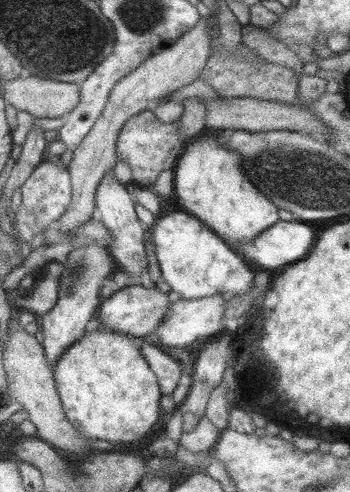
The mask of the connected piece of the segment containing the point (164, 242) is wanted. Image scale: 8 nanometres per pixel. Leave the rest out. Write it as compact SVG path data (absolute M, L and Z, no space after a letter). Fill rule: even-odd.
M186 211L158 217L150 228L161 275L175 297L200 299L222 294L229 299L241 296L254 287L254 267L212 228Z

